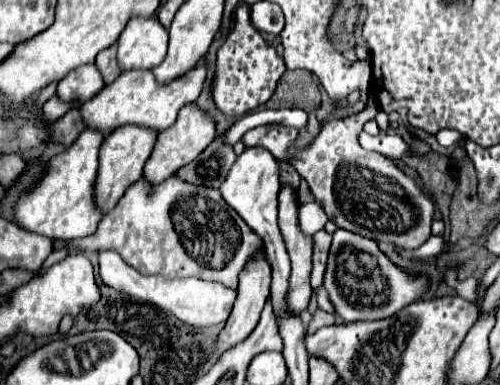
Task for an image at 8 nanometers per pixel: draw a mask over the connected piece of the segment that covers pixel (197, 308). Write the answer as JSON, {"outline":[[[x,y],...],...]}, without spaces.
{"outline":[[[99,251],[99,269],[101,269],[99,275],[103,285],[117,289],[119,293],[125,293],[129,297],[135,297],[137,301],[165,309],[173,313],[179,321],[193,327],[209,327],[209,325],[225,323],[236,299],[237,290],[227,289],[219,283],[199,281],[195,277],[167,279],[161,275],[141,275],[137,269],[127,265],[117,251]]]}

